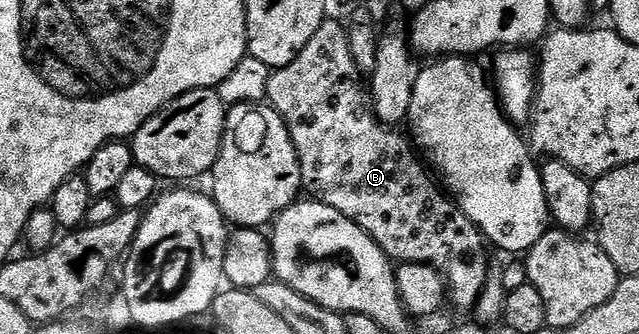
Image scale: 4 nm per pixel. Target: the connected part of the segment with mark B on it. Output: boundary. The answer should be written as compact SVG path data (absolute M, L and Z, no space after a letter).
M327 18L320 26L320 30L316 30L316 34L312 34L312 42L308 42L308 46L304 46L304 50L300 50L300 54L288 66L276 68L271 71L268 90L266 91L266 100L269 107L273 108L276 114L280 114L280 118L284 122L284 126L288 126L288 134L292 138L292 146L296 146L296 154L300 162L300 170L302 171L303 189L317 203L324 206L332 206L332 210L340 210L340 214L344 214L344 218L348 218L352 222L356 222L356 226L360 226L360 230L364 230L374 239L376 246L380 246L380 250L389 253L393 248L406 248L400 257L401 263L404 264L426 264L429 268L435 268L443 278L448 293L449 303L454 303L462 312L469 313L478 304L480 294L486 285L486 279L491 276L492 268L490 268L490 260L486 257L486 252L482 247L487 247L488 241L483 232L476 227L458 208L455 201L436 183L435 177L424 167L423 161L420 159L419 153L413 143L407 137L402 137L401 131L395 130L393 127L381 124L374 113L374 105L370 99L367 85L364 83L364 77L359 72L356 62L352 58L352 50L348 46L348 32L345 27L334 21L334 18Z

